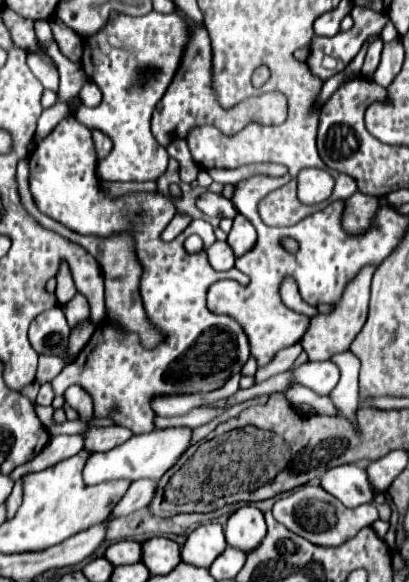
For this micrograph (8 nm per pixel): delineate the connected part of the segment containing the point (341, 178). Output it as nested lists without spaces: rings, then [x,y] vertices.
[[[328,171],[328,173],[334,177],[336,185],[334,185],[332,195],[330,195],[326,201],[316,203],[320,209],[324,209],[326,205],[330,205],[330,203],[332,203],[332,201],[336,201],[336,199],[348,199],[350,195],[354,195],[354,193],[358,191],[358,187],[356,187],[354,179],[350,179],[350,175],[342,175],[342,173],[338,173],[338,171]]]

